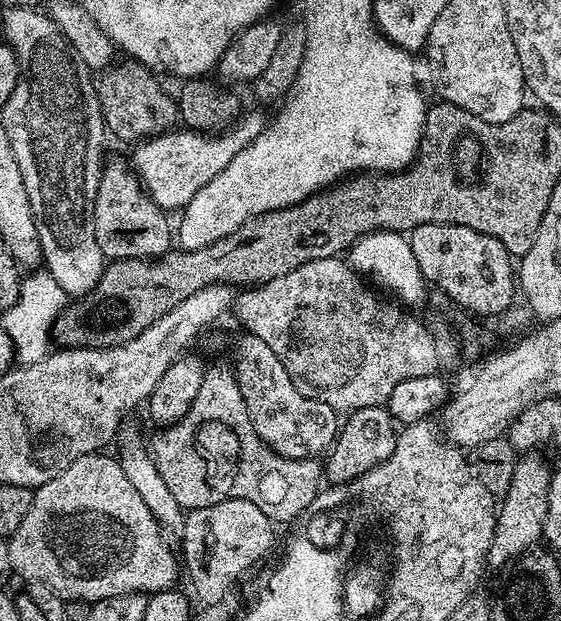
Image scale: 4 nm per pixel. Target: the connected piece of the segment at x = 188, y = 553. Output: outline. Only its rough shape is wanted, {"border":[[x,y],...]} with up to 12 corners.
{"border":[[249,499],[184,516],[183,557],[203,605],[232,592],[275,541]]}

